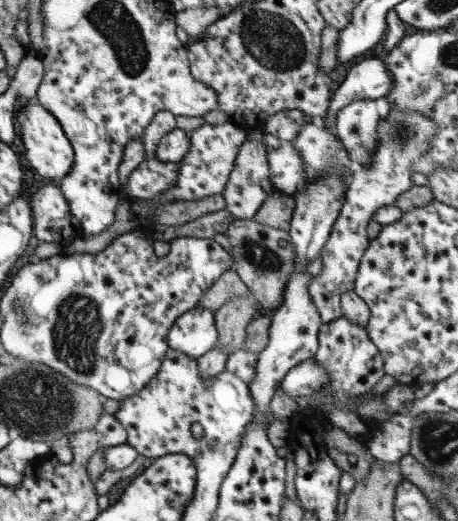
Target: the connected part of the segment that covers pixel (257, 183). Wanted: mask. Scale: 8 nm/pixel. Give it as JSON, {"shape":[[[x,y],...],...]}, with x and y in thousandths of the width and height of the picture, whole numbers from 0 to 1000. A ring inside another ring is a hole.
{"shape":[[[537,267],[522,280],[511,319],[502,328],[493,359],[483,374],[491,384],[491,401],[515,420],[546,420],[581,384],[585,372],[607,369],[592,357],[587,319],[583,317],[583,280],[574,271]]]}

